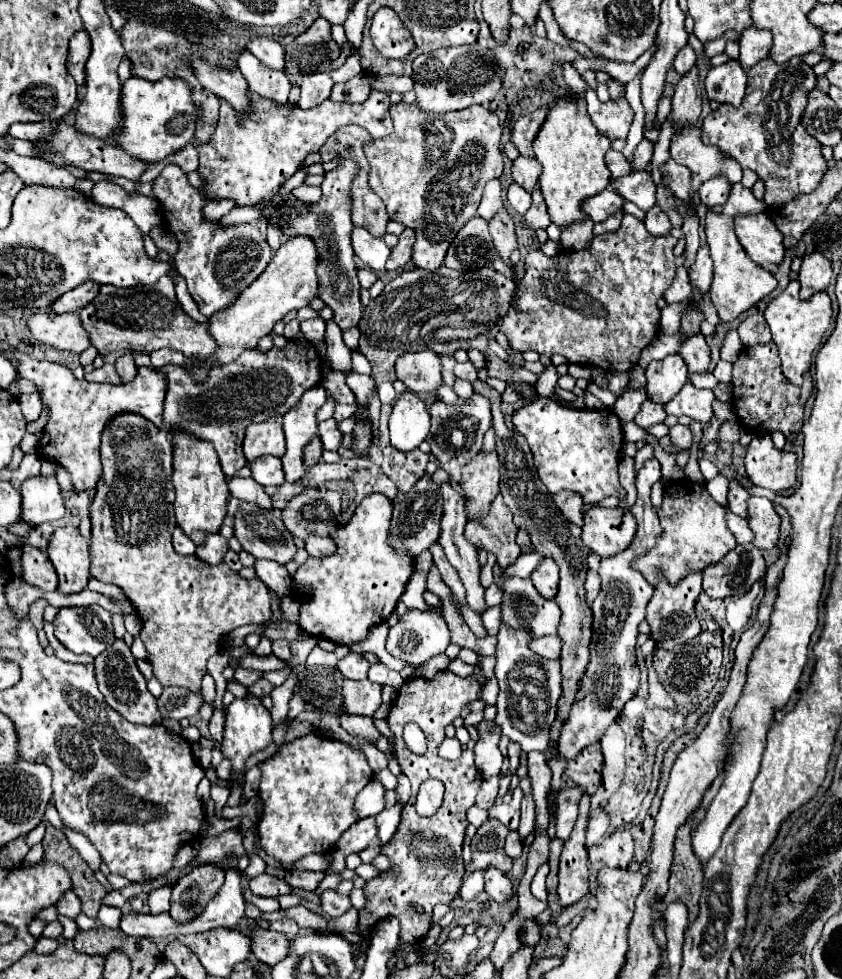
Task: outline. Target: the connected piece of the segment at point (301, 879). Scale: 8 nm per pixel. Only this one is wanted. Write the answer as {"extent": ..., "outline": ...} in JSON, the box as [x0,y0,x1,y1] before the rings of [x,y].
{"extent":[284,870,324,890],"outline":[[[298,870],[286,872],[286,876],[284,876],[284,880],[290,886],[306,888],[306,890],[316,890],[318,884],[322,882],[322,878],[324,878],[324,872],[298,872]]]}

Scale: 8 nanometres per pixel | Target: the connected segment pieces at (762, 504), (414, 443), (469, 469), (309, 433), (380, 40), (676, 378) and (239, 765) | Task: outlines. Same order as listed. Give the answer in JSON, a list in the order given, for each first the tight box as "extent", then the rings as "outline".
[{"extent":[748,496,780,550],"outline":[[[750,496],[748,500],[748,524],[754,532],[752,544],[758,550],[772,550],[778,544],[780,534],[780,516],[776,514],[768,498]]]},{"extent":[390,390,430,452],"outline":[[[406,390],[404,396],[396,400],[390,416],[392,446],[402,452],[410,452],[418,448],[420,442],[426,440],[428,432],[430,432],[430,414],[424,400],[418,398],[414,392]]]},{"extent":[460,452,500,518],"outline":[[[480,452],[474,456],[462,472],[460,490],[466,496],[468,518],[484,518],[492,500],[500,492],[500,458],[492,452]]]},{"extent":[282,384,326,482],"outline":[[[316,384],[284,414],[284,432],[286,432],[286,454],[282,456],[284,474],[288,482],[298,482],[304,472],[304,448],[308,442],[318,436],[318,418],[316,412],[326,402],[326,390],[322,384]]]},{"extent":[370,6,416,60],"outline":[[[386,6],[374,14],[370,36],[378,52],[390,60],[402,60],[416,48],[410,30],[402,24],[400,16]]]},{"extent":[646,354,688,404],"outline":[[[670,354],[664,360],[652,362],[646,368],[646,380],[648,398],[656,404],[666,404],[688,382],[688,368],[680,354]]]},{"extent":[222,690,272,778],"outline":[[[250,690],[246,692],[244,698],[236,698],[230,706],[228,706],[228,712],[226,712],[226,724],[224,724],[224,740],[222,740],[222,754],[226,758],[230,758],[234,770],[236,770],[236,778],[240,778],[240,774],[244,772],[244,760],[266,748],[268,744],[272,742],[272,718],[270,718],[270,712],[264,708],[262,704],[262,698],[260,696],[254,696]]]}]

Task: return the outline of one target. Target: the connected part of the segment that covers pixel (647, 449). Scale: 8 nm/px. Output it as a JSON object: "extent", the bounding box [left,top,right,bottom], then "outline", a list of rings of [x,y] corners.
{"extent":[634,444,654,472],"outline":[[[646,444],[644,448],[640,448],[640,450],[638,450],[638,454],[636,454],[636,458],[634,458],[634,462],[636,462],[636,464],[634,464],[634,470],[636,470],[636,472],[640,472],[640,470],[642,470],[642,466],[644,466],[644,462],[646,462],[646,460],[650,460],[652,456],[654,456],[652,446],[648,446],[648,444]]]}

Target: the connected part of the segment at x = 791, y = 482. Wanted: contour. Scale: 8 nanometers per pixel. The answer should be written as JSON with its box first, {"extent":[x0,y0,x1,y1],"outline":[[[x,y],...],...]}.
{"extent":[746,434,798,492],"outline":[[[758,434],[748,444],[746,472],[754,486],[782,492],[796,486],[798,462],[794,452],[774,448],[770,434]]]}

